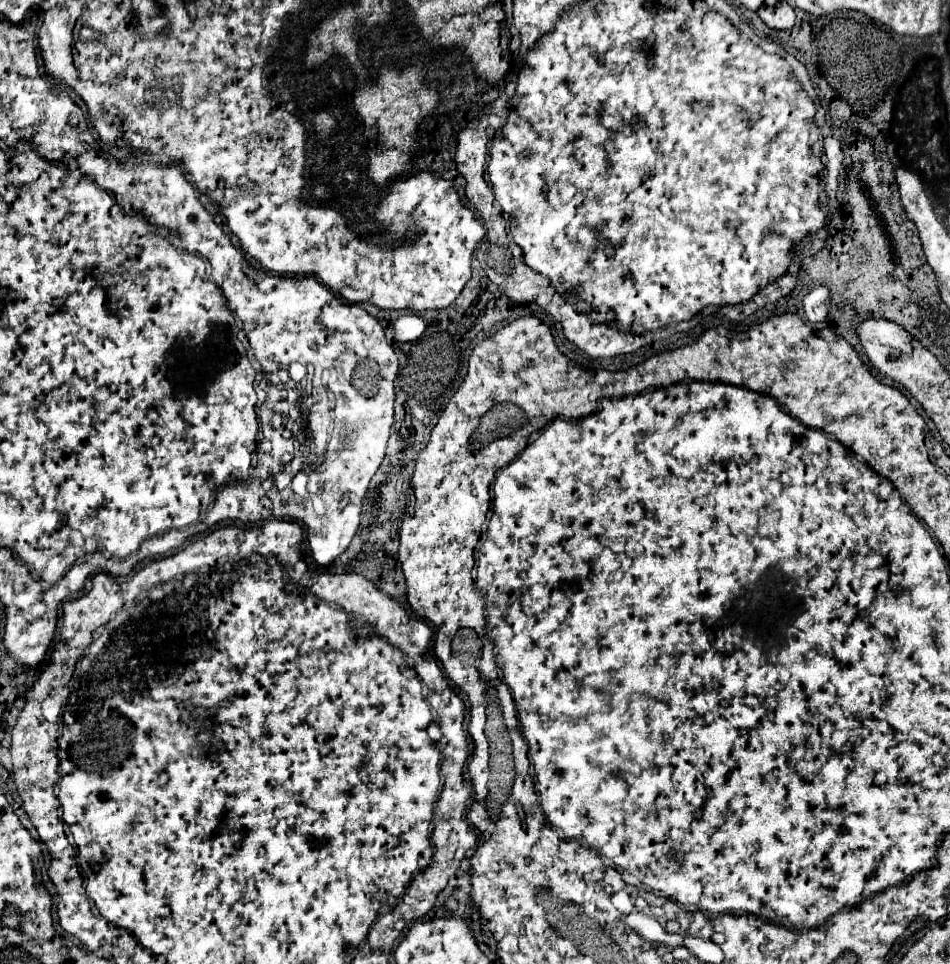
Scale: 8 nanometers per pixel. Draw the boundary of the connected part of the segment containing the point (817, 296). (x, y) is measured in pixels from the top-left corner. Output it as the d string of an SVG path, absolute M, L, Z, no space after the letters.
M816 286L810 294L804 296L802 300L802 308L804 308L804 314L810 322L822 322L826 320L828 316L828 302L830 302L830 296L828 296L828 288L824 286Z

